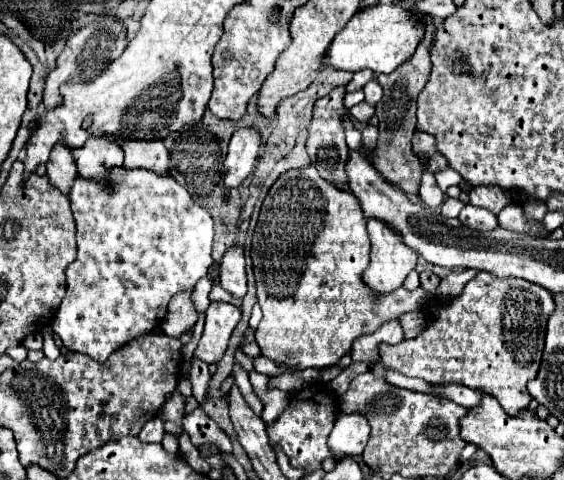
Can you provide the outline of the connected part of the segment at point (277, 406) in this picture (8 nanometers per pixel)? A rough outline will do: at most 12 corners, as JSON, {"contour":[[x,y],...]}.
{"contour":[[251,370],[251,386],[269,424],[287,408],[289,394],[269,386],[269,376]]}

